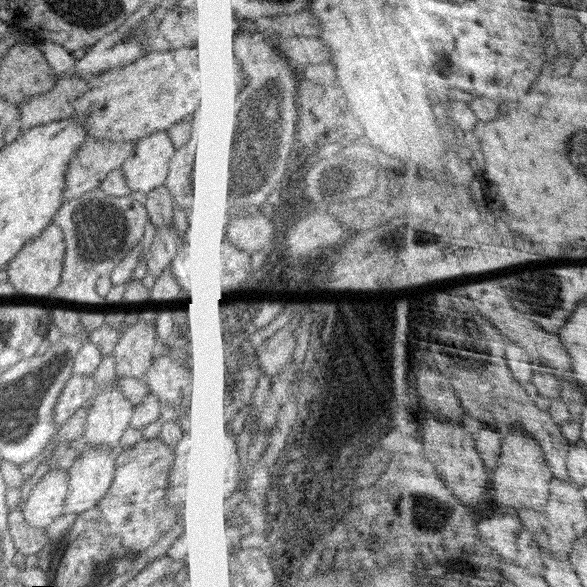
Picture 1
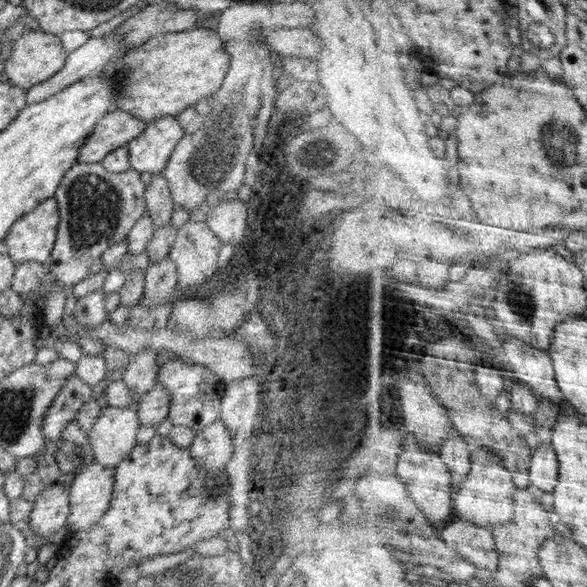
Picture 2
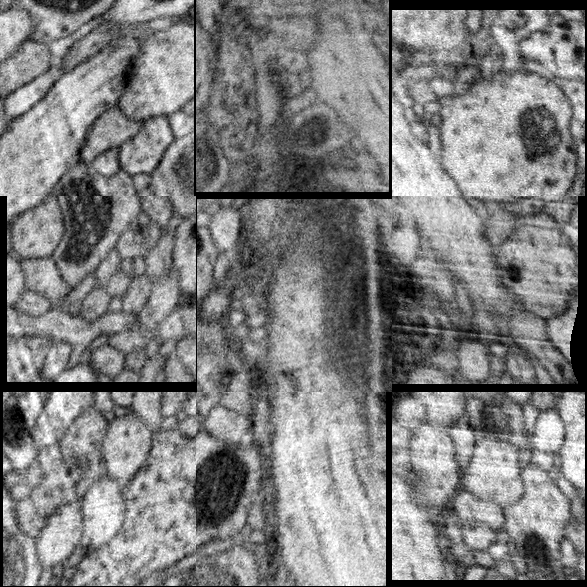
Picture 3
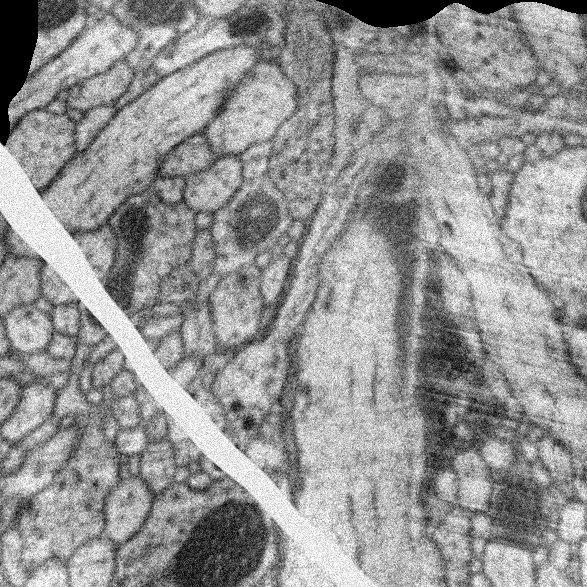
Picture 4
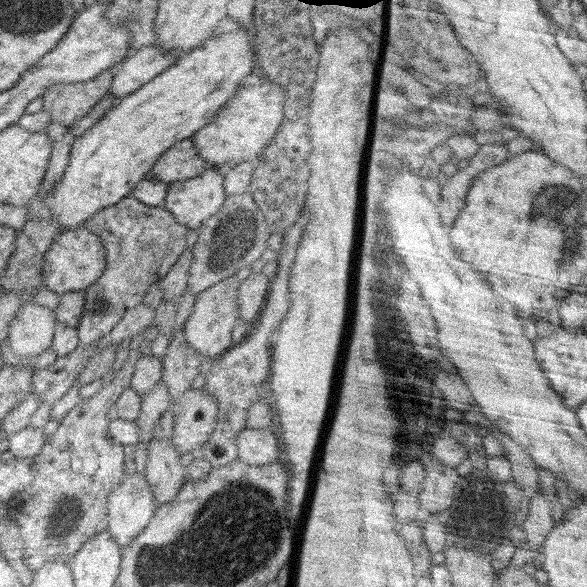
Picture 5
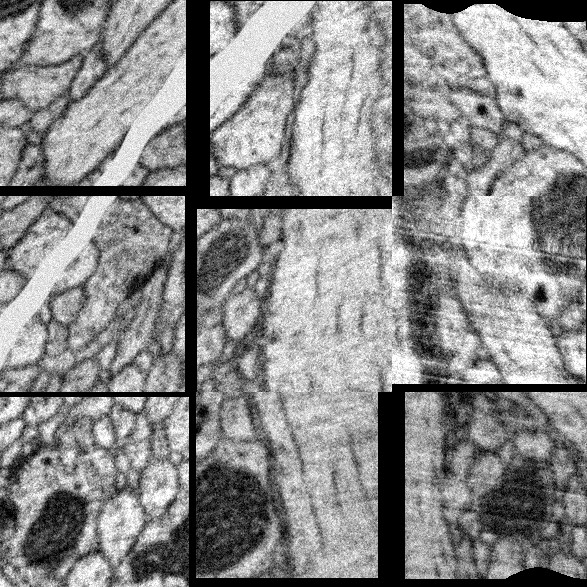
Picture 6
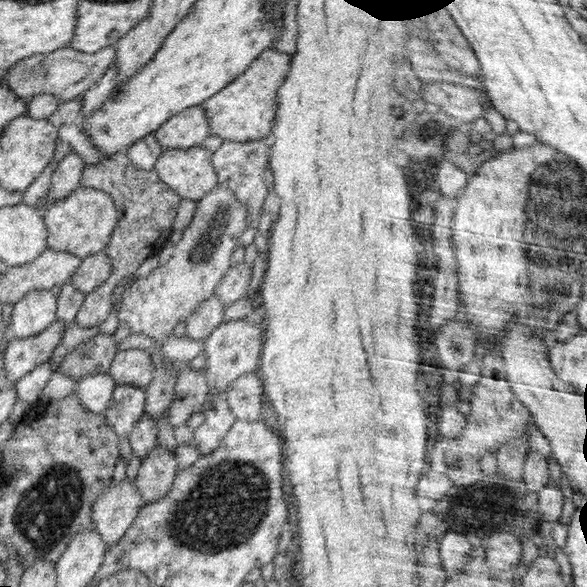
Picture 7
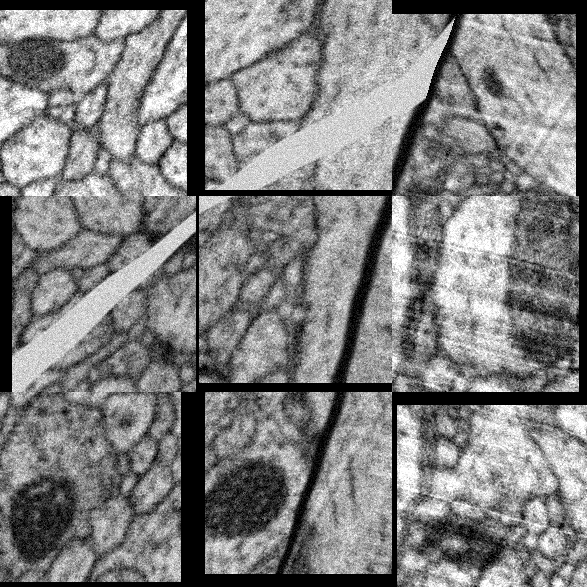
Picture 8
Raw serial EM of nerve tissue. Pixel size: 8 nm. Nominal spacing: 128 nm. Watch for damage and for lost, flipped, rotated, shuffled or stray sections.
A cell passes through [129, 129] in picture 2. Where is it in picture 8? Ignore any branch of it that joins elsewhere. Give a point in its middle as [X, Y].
[215, 105]

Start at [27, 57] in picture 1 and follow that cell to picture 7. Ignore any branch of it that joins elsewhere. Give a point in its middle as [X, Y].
[67, 74]

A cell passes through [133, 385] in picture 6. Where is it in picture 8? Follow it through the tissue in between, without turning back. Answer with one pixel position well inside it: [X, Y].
[161, 378]

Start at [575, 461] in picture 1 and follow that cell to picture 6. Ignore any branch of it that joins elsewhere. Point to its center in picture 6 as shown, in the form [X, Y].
[578, 504]

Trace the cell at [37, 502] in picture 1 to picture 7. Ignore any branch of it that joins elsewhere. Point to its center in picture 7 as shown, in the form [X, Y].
[38, 585]

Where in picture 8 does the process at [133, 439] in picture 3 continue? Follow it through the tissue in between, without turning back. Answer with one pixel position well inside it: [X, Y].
[111, 521]

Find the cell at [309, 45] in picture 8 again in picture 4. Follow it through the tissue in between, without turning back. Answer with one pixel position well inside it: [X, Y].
[265, 98]

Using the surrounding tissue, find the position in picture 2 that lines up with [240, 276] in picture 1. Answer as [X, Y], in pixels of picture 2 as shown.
[210, 248]

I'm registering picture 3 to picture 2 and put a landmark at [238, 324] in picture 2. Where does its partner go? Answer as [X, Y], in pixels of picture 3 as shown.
[236, 319]

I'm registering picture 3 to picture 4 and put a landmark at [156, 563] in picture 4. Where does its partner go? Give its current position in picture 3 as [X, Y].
[161, 512]

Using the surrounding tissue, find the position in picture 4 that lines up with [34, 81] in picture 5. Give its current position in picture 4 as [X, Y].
[64, 73]

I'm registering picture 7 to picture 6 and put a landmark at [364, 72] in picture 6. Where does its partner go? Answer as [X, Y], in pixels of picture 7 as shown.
[353, 52]

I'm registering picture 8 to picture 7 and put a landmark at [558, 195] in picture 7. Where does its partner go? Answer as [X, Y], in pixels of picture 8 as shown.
[555, 213]

